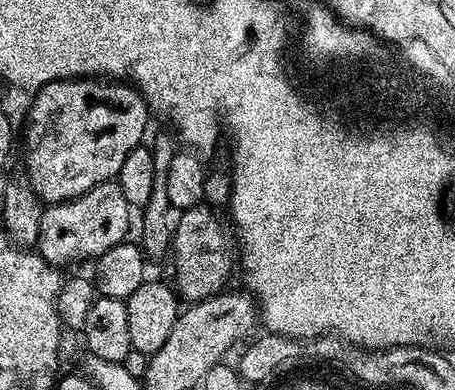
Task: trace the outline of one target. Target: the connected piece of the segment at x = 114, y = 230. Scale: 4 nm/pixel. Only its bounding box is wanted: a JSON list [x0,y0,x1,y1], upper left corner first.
[36,180,130,268]

